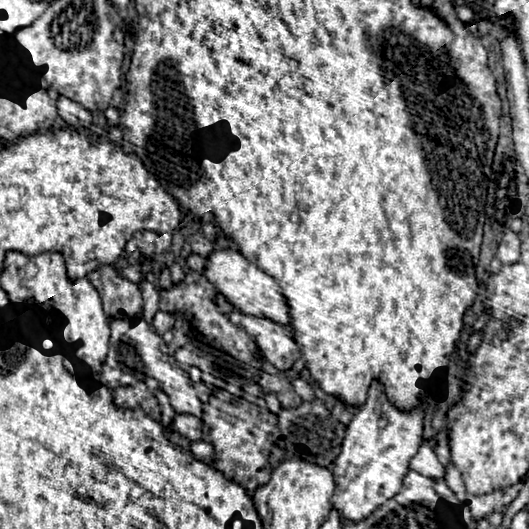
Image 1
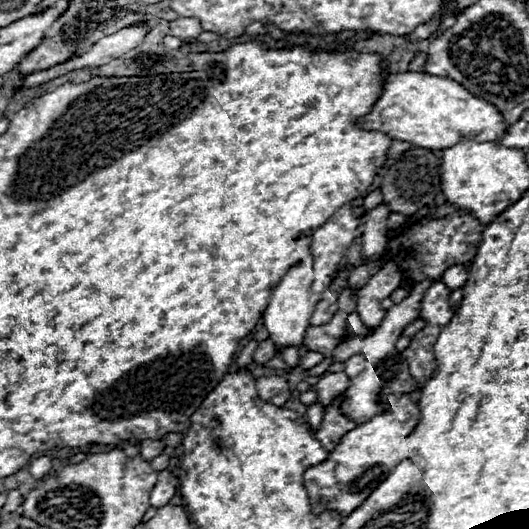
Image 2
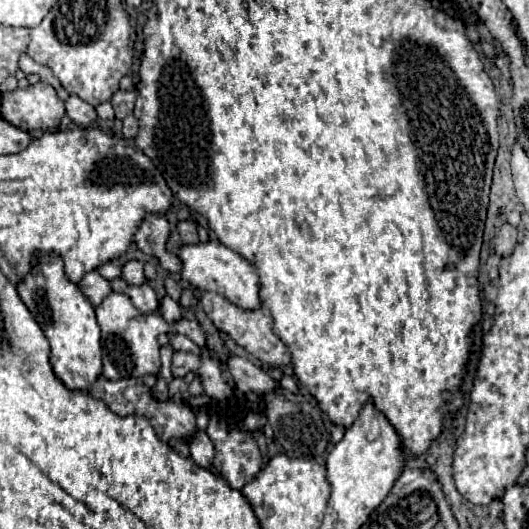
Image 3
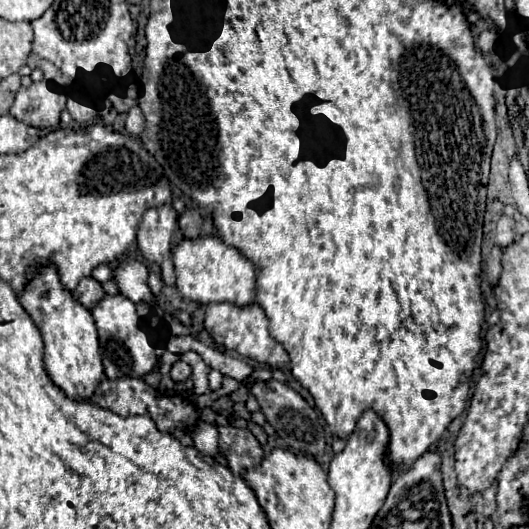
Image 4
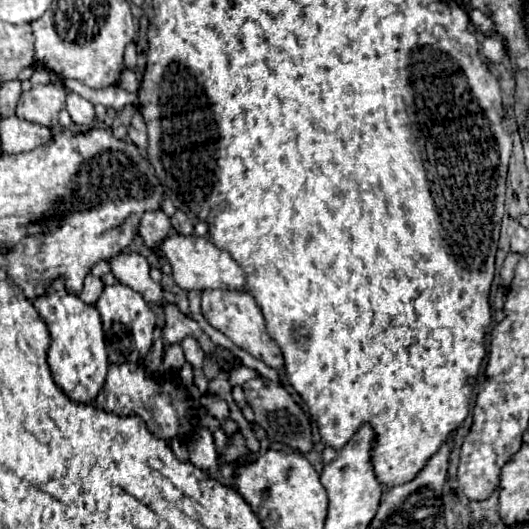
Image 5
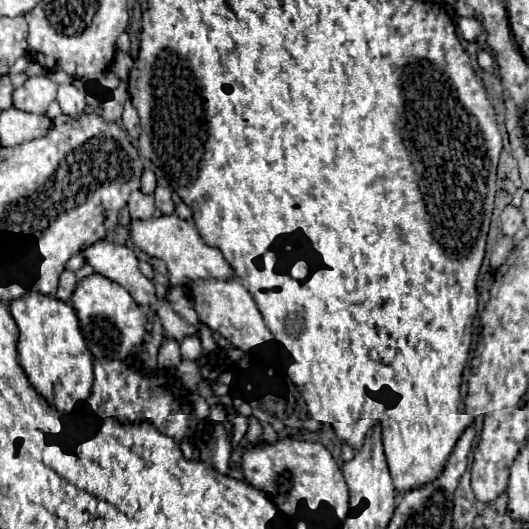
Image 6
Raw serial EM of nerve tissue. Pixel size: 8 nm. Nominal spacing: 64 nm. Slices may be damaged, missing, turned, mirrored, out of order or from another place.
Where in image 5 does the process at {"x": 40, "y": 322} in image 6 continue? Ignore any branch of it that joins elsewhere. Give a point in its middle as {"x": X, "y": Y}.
{"x": 77, "y": 353}

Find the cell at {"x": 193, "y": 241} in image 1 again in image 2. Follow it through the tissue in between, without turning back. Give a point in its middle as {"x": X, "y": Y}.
{"x": 266, "y": 350}

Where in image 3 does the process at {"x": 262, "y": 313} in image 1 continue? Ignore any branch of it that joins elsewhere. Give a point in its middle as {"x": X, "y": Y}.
{"x": 210, "y": 266}

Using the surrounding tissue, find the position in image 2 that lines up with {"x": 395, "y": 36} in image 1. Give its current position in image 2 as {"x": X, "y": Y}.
{"x": 13, "y": 193}

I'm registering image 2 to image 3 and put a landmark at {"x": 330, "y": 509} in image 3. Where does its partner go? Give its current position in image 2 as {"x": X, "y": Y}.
{"x": 481, "y": 135}

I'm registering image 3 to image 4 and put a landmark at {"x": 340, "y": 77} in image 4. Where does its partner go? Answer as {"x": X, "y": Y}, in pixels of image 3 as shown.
{"x": 336, "y": 70}

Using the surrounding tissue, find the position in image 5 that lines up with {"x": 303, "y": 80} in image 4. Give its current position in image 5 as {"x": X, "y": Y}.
{"x": 305, "y": 68}

